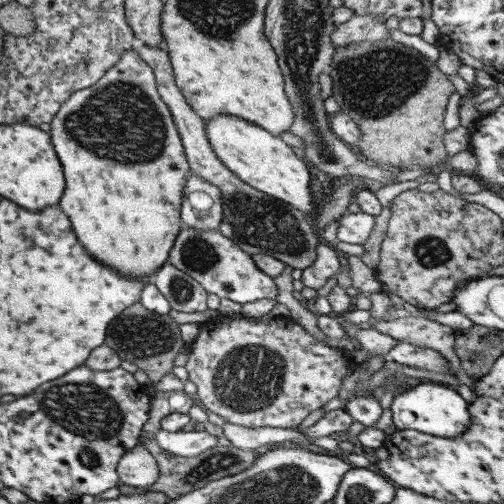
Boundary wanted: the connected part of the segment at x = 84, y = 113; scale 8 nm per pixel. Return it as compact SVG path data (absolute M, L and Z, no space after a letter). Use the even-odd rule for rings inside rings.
M125 50L120 60L94 86L78 90L66 99L50 126L49 135L66 176L66 192L62 194L60 206L64 214L68 214L82 246L92 258L124 276L134 279L154 276L167 262L180 233L183 190L191 174L172 113L157 92L154 71L136 50ZM128 170L138 172L134 176L146 178L126 178L130 176Z

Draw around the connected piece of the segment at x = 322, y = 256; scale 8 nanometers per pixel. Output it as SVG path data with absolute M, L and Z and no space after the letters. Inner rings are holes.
M324 240L321 241L318 258L314 263L302 270L301 281L304 286L318 290L328 282L328 278L334 277L341 270L336 251L336 249L332 248L332 245L327 244Z

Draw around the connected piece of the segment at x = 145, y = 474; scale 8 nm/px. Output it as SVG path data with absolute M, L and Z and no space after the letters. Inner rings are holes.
M137 445L120 458L117 474L119 482L124 486L134 486L144 490L156 482L159 477L159 467L147 448Z

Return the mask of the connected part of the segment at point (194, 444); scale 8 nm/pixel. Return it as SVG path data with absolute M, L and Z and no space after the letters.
M203 429L192 431L156 432L156 443L160 450L168 452L170 456L184 456L190 458L216 446L216 438L210 436Z

